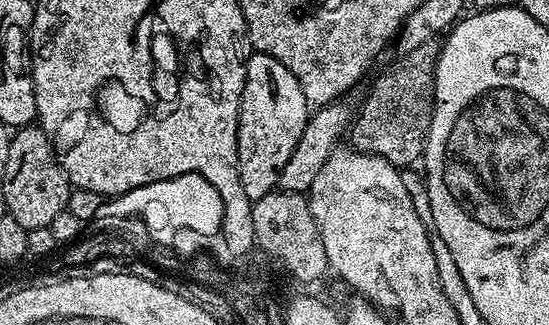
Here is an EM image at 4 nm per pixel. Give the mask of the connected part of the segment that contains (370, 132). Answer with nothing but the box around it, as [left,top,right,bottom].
[349,39,440,168]

